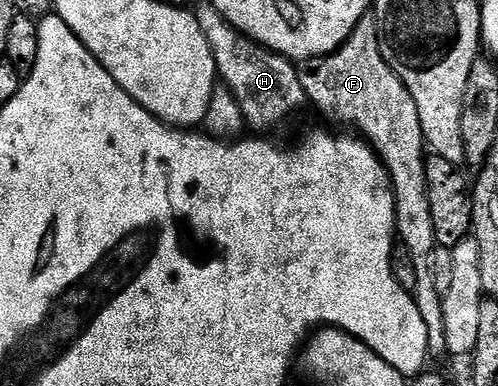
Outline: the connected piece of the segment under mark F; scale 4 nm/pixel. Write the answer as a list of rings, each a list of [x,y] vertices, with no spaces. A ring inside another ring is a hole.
[[[366,17],[359,21],[359,25],[355,25],[355,29],[351,33],[351,37],[347,37],[347,41],[335,53],[324,55],[322,59],[306,59],[297,67],[297,76],[301,82],[301,88],[305,94],[306,100],[310,104],[314,103],[323,114],[329,119],[334,119],[337,123],[346,123],[360,138],[364,139],[366,143],[372,147],[373,152],[381,159],[385,171],[389,174],[389,183],[393,187],[393,201],[395,203],[395,221],[397,222],[395,228],[396,238],[399,240],[400,246],[407,249],[407,253],[411,253],[411,261],[415,261],[415,290],[411,292],[413,296],[413,303],[419,309],[419,317],[423,319],[423,325],[427,325],[427,341],[429,342],[430,356],[436,355],[444,356],[447,352],[447,339],[445,337],[445,330],[443,329],[443,305],[441,304],[443,296],[437,292],[433,287],[431,281],[431,269],[429,268],[429,258],[431,253],[436,249],[437,242],[435,241],[435,225],[431,221],[431,203],[427,201],[427,179],[425,173],[425,161],[427,158],[427,148],[425,145],[425,138],[423,137],[423,125],[419,125],[419,111],[415,109],[415,101],[411,101],[411,93],[407,93],[407,89],[403,85],[403,81],[399,81],[399,77],[391,69],[391,65],[387,65],[387,61],[383,61],[383,57],[379,53],[379,37],[377,36],[377,21],[376,18]]]

